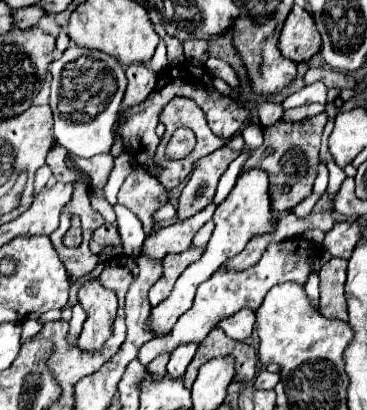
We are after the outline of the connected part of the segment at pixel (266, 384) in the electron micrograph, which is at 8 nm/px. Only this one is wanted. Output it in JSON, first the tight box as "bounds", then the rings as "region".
{"bounds":[255,370,279,390],"region":[[[263,370],[257,376],[257,380],[255,380],[255,388],[257,390],[273,390],[277,386],[277,380],[279,380],[279,374],[273,374],[273,372]]]}

